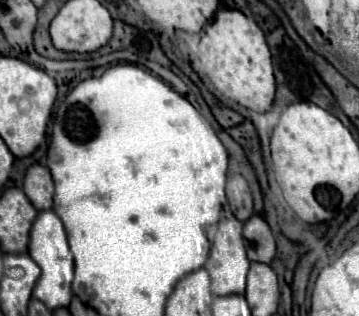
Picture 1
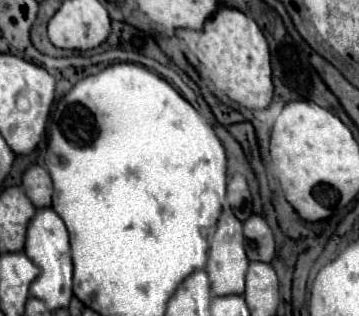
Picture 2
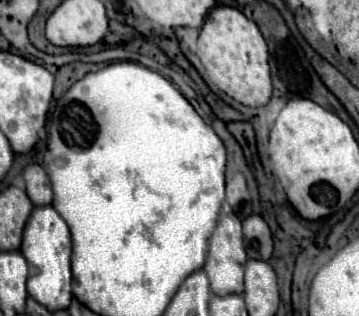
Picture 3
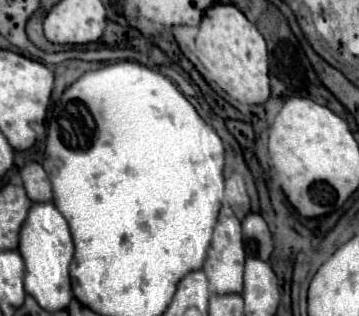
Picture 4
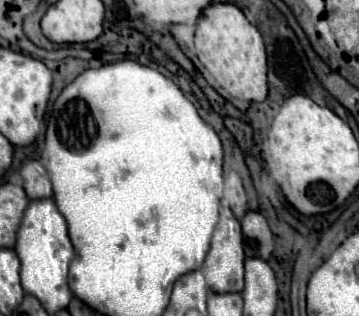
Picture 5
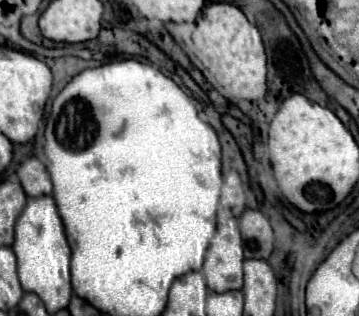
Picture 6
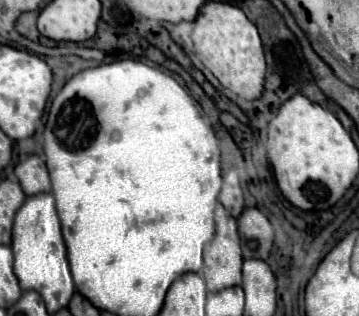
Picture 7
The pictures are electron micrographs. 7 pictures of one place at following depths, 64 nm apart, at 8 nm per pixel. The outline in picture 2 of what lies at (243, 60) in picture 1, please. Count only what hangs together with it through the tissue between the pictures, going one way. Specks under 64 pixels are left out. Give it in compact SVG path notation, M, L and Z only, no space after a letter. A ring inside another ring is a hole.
M224 5L216 8L216 12L204 24L196 56L208 70L208 78L214 82L214 86L230 100L252 110L264 110L270 106L274 94L270 52L262 30L252 18L235 8Z

